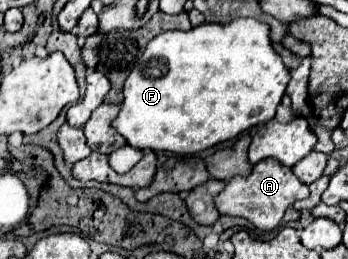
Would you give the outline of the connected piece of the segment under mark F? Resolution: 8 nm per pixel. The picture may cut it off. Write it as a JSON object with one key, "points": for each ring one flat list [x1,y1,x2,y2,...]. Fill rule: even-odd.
{"points":[[240,18,240,20,232,20,228,24,200,24,196,28,190,28,188,32,184,30,168,30,164,34,158,34,156,38,152,38,144,50,144,54,140,56,140,60,136,62,134,70,130,72,126,84,124,84,124,102,122,102,122,110,118,114,118,118,112,122,112,126,126,138,126,142,132,148,140,148,140,150,154,150,154,152,174,152,174,154,196,154,202,152,210,146,216,146,220,142,232,140,236,138,240,132,264,124,268,120,274,118,276,108,286,92,286,86,290,82,290,70,286,68,282,56,272,48,272,38,270,38,270,26,264,22,258,22,254,18]]}

